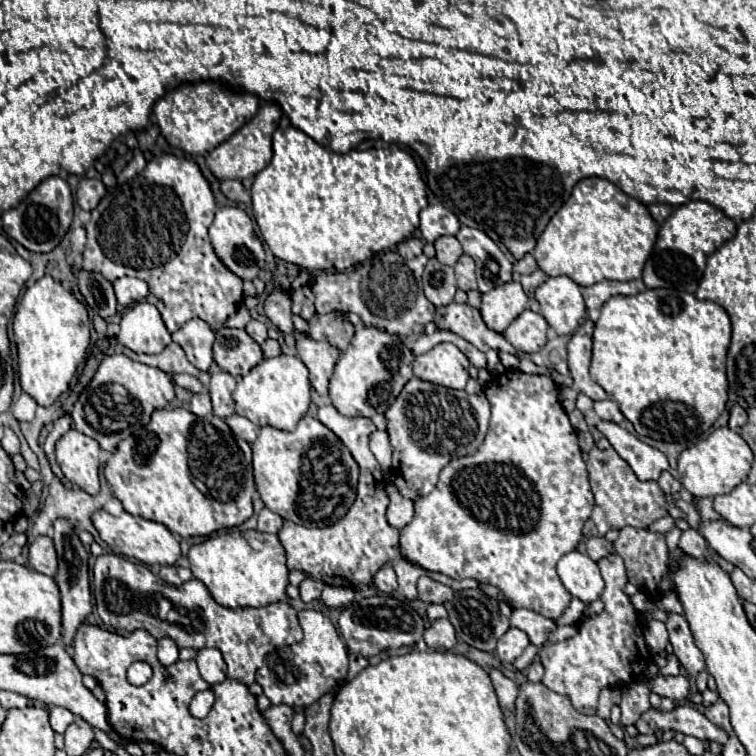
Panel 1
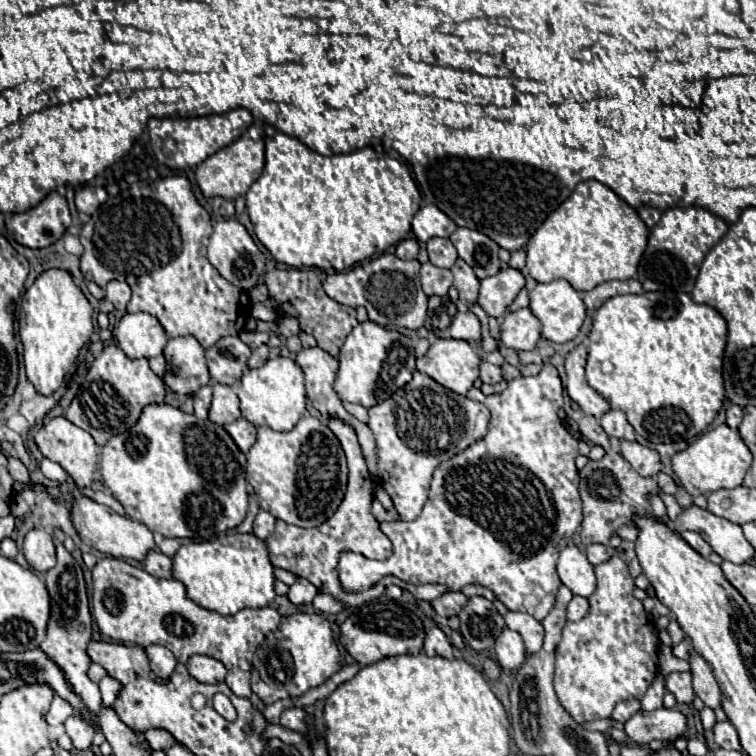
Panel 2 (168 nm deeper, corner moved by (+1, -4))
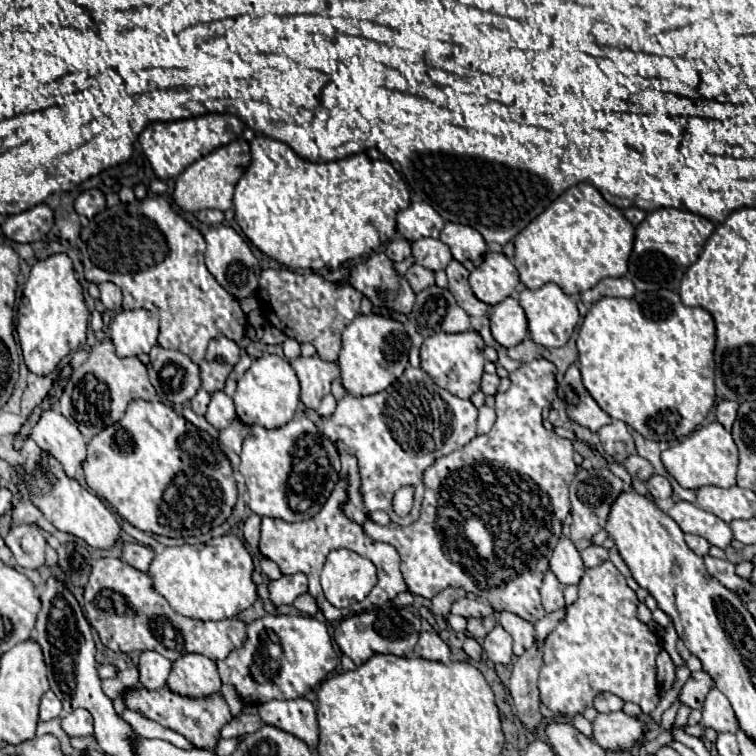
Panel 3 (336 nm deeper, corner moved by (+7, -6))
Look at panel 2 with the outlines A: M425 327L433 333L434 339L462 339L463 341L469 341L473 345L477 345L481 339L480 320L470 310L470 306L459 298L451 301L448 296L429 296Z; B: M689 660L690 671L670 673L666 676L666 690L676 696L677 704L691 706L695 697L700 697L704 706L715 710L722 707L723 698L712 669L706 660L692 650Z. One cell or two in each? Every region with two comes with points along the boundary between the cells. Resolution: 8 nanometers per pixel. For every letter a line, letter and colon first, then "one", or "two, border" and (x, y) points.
A: one
B: two, border (690, 670), (692, 688), (697, 695)

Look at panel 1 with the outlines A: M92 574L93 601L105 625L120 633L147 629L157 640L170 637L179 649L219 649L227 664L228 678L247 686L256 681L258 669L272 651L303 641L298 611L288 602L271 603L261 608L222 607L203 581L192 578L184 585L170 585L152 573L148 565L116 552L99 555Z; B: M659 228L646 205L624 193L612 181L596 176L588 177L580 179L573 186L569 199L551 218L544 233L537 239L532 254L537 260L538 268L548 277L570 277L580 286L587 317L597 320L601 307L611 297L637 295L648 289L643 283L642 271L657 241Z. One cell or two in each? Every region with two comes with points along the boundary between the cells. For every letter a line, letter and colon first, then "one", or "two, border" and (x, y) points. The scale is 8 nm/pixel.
A: one
B: two, border (641, 279), (603, 279), (590, 285), (580, 286)

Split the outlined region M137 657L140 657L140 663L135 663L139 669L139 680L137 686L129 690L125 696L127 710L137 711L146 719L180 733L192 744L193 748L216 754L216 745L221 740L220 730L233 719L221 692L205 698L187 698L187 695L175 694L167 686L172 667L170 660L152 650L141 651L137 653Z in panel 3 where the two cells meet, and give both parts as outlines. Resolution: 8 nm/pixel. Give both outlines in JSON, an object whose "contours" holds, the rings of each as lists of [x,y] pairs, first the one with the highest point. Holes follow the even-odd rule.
{"contours":[[[[152,650],[141,651],[137,653],[137,657],[140,657],[140,663],[135,663],[139,669],[137,688],[146,687],[147,690],[157,690],[167,685],[172,667],[170,660]]],[[[167,685],[157,690],[135,687],[126,694],[125,705],[127,710],[137,711],[146,719],[180,733],[192,744],[193,748],[215,754],[216,745],[221,740],[220,730],[233,719],[226,699],[221,695],[221,692],[208,695],[205,698],[187,698],[187,695],[175,694]]]]}

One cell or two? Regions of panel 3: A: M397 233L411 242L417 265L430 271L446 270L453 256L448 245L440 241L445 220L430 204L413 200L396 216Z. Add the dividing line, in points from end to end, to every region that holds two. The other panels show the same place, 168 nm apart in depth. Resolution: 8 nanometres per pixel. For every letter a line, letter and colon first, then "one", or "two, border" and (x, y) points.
A: two, border (438, 238), (424, 237), (411, 242)

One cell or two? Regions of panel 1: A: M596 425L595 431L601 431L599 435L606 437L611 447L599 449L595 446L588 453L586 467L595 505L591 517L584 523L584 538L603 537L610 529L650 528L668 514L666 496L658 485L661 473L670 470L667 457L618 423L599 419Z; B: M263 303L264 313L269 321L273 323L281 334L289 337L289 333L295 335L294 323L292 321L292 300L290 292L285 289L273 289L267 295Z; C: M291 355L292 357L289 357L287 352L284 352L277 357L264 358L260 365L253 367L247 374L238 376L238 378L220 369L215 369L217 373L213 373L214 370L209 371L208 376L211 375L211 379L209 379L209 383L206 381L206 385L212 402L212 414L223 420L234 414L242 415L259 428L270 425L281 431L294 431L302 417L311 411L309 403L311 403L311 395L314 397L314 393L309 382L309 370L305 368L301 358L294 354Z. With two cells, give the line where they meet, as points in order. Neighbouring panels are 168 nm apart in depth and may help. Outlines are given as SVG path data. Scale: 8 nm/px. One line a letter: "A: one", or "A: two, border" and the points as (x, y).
A: two, border (612, 446), (640, 480), (654, 480), (657, 482)
B: one
C: two, border (237, 378), (231, 393), (236, 413)

